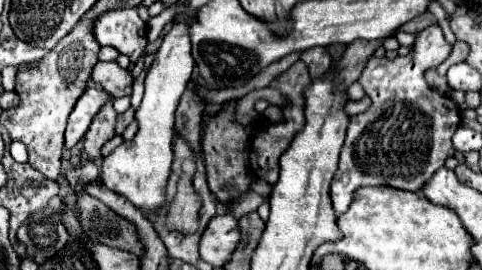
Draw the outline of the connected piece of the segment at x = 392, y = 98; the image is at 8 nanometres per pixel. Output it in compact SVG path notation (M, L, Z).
M431 25L417 33L413 53L392 60L369 57L359 83L371 99L371 107L365 113L349 117L339 169L331 183L331 199L337 215L349 209L353 193L361 187L391 185L403 191L421 191L435 171L445 165L445 159L455 155L451 139L461 125L459 107L435 93L423 77L427 69L441 65L449 53L451 45L445 41L441 27Z

